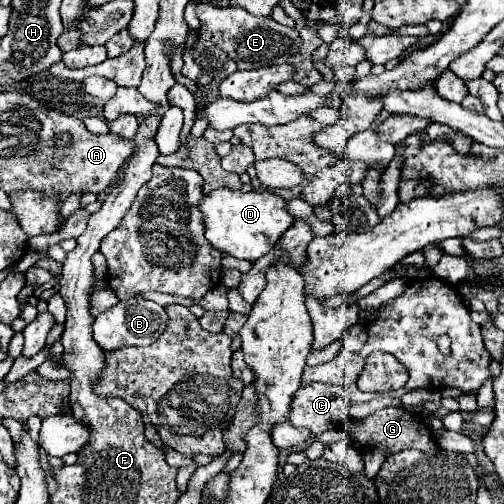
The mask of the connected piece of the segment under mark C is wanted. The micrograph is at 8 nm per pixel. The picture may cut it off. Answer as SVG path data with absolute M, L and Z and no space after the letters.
M311 383L301 385L291 403L289 423L295 427L305 427L313 435L327 429L341 427L349 419L351 399L349 393L339 385Z

